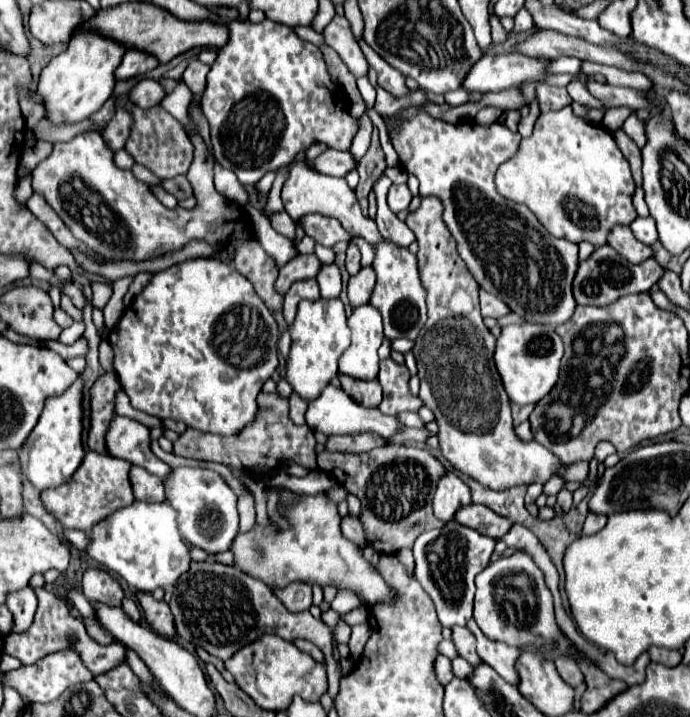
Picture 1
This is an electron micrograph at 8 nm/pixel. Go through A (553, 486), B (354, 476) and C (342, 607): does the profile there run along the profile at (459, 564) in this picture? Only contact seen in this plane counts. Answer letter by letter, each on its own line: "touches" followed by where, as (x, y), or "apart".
A: apart
B: touches (424, 531)
C: apart

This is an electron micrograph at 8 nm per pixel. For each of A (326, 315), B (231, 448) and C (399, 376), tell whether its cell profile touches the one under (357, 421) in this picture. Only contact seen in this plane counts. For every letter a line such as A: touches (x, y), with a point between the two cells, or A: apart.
A: touches (319, 394)
B: touches (309, 427)
C: touches (385, 414)

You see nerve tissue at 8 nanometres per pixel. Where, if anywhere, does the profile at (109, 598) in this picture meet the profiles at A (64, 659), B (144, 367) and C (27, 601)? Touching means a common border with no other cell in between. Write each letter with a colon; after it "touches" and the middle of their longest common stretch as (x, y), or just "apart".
A: apart
B: apart
C: apart

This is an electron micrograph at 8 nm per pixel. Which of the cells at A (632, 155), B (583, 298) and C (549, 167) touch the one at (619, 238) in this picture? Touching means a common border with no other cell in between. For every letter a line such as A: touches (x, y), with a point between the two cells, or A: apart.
A: apart
B: touches (626, 258)
C: touches (614, 227)

